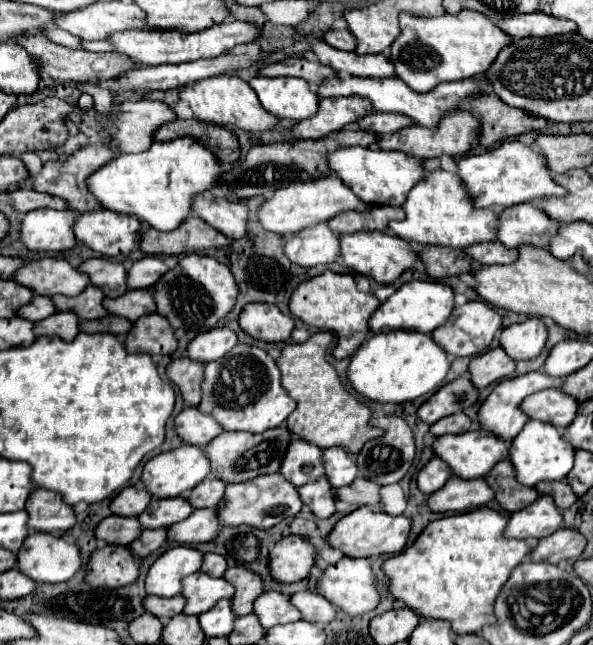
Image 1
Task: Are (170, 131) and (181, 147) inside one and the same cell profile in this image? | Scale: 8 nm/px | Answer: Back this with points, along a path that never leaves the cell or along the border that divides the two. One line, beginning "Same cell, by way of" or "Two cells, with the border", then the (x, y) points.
Two cells, with the border (172, 140), (183, 137), (193, 138), (206, 146), (206, 148), (209, 148), (226, 167)

